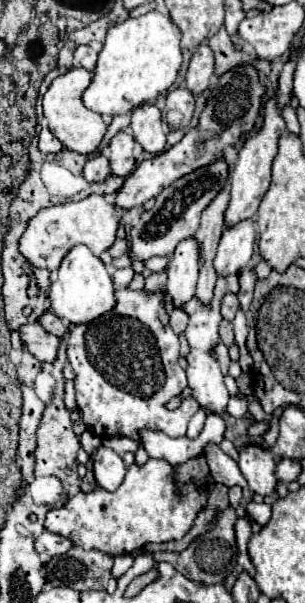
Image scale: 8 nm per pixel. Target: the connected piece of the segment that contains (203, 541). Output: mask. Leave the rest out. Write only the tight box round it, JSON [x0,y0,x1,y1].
[156,487,242,585]

